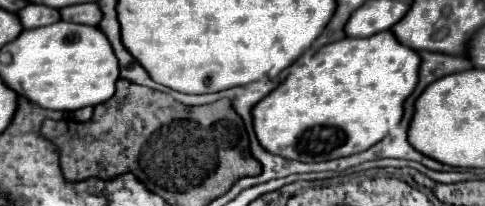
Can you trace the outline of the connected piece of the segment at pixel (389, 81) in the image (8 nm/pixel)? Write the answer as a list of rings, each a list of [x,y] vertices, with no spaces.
[[[392,30],[378,32],[370,38],[344,38],[323,46],[315,54],[304,54],[290,66],[288,78],[254,106],[254,132],[262,146],[272,154],[282,154],[290,160],[322,162],[342,156],[352,156],[380,142],[390,126],[396,126],[404,116],[404,102],[416,90],[420,54],[402,46]]]

